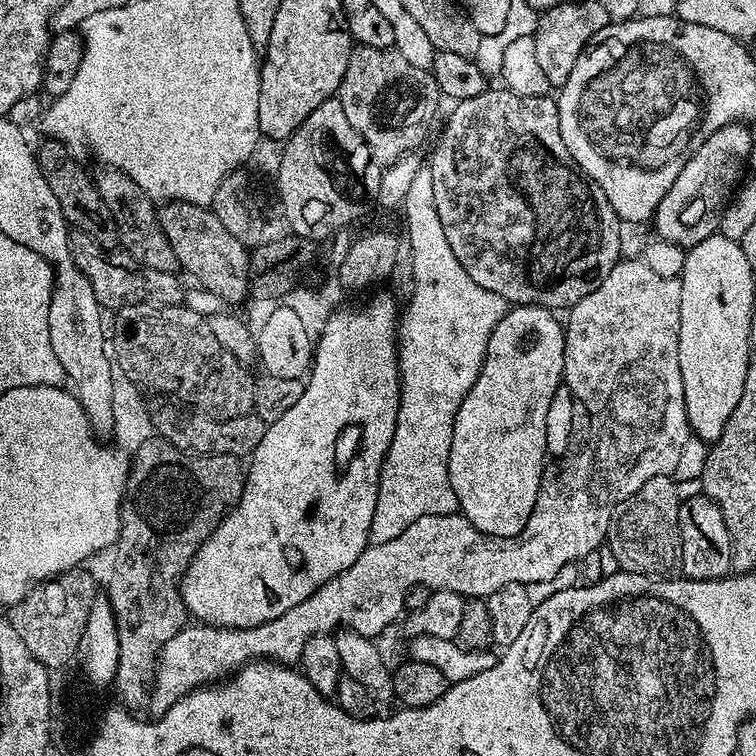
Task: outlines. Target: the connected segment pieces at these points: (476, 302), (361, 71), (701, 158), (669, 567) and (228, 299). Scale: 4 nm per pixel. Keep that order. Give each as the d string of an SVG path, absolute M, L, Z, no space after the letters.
M422 166L414 176L410 190L407 191L402 203L403 210L405 218L408 219L406 248L407 251L408 248L412 251L412 297L409 298L408 305L405 308L403 305L398 316L398 327L396 329L396 353L398 354L398 366L400 367L398 422L394 426L394 438L390 442L390 450L386 454L384 465L380 471L378 506L374 506L374 525L388 524L387 538L398 538L398 534L402 534L402 530L406 530L406 526L410 526L410 522L418 522L418 518L423 516L451 516L457 511L458 498L450 486L450 474L448 473L450 438L452 437L454 418L462 398L466 398L470 386L474 386L474 382L482 370L482 362L486 358L486 346L490 342L490 334L494 330L494 326L498 326L498 322L507 314L510 307L508 301L503 300L498 294L494 294L494 290L482 290L482 286L478 286L478 282L474 282L474 278L470 278L470 274L466 274L466 270L462 270L462 262L458 262L458 258L454 258L454 250L450 250L450 241L446 238L446 230L442 230L442 218L438 218L438 210L434 206L434 178L432 177L431 167Z
M370 46L353 47L338 99L350 126L362 134L372 159L381 166L417 151L442 103L440 88L429 69L410 66L402 54L391 48L374 50Z
M744 122L722 126L714 130L714 134L710 134L710 138L698 146L698 150L694 150L686 166L682 166L678 178L674 178L674 186L666 190L666 198L662 198L656 207L654 225L655 235L659 239L687 250L717 235L720 216L741 183L740 175L745 175L748 155L754 147L752 132L748 127Z
M672 476L650 478L630 498L616 505L610 518L606 548L616 559L615 567L622 572L633 572L653 578L668 578L680 567L680 523L678 510L682 499L676 493Z
M170 200L161 203L158 208L160 225L166 238L170 238L170 246L174 249L176 263L181 269L185 268L202 287L208 292L213 292L220 300L228 304L240 304L250 296L250 281L248 279L248 258L250 255L249 245L238 242L222 222L212 213L211 207L194 202L182 202Z

